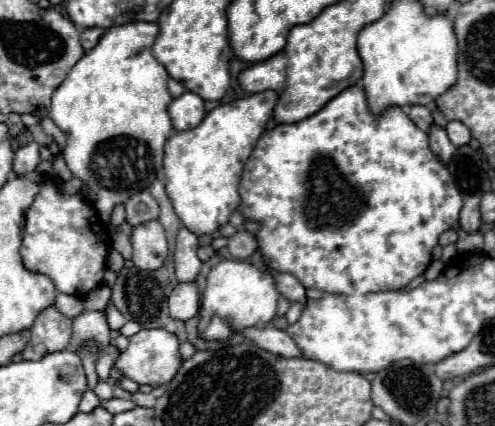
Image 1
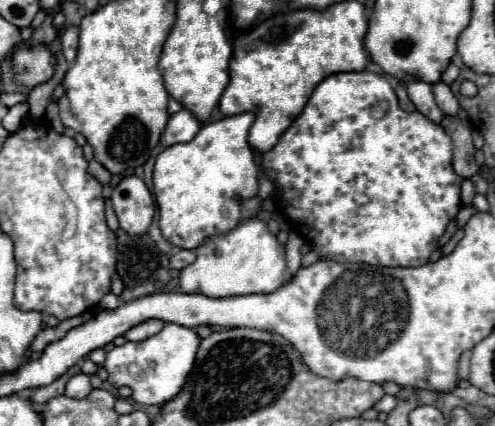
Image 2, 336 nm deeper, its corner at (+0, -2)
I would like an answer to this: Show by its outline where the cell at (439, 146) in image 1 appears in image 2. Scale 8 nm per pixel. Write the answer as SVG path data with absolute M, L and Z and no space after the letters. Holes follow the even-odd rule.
M408 82L406 84L406 90L408 90L408 96L410 100L414 102L416 110L422 112L426 118L434 120L434 124L442 124L442 112L434 100L434 92L432 92L432 86L426 84L426 82Z

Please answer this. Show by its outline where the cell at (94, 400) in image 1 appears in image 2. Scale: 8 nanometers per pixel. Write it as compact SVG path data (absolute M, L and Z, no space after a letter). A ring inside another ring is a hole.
M76 374L66 384L66 396L70 396L70 398L78 398L80 400L80 398L86 398L90 392L92 392L90 376L86 376L86 374Z

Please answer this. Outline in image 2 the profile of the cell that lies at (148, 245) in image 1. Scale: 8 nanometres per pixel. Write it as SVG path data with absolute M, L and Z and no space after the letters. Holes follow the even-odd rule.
M138 176L122 178L112 192L112 206L120 228L130 236L144 236L154 218L154 198Z

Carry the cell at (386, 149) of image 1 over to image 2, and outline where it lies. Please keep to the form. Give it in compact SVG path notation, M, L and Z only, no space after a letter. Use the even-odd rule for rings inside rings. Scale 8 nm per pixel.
M340 72L332 74L326 80L322 80L316 90L312 92L304 112L292 122L292 126L280 136L278 144L262 154L262 174L274 184L276 188L276 200L280 206L280 212L304 234L314 234L312 238L312 250L318 252L322 260L334 260L334 262L354 262L354 264L370 264L370 266L382 266L382 268L414 268L428 262L430 254L436 250L438 240L444 236L446 226L456 218L456 214L462 208L460 198L460 184L462 178L458 176L456 184L456 172L452 170L452 140L444 132L442 126L430 122L420 112L404 112L398 106L398 98L388 84L388 80L382 74L374 72Z

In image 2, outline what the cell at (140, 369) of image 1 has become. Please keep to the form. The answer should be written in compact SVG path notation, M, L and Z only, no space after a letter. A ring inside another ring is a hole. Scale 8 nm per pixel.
M166 324L162 332L142 342L126 342L124 346L116 346L106 354L104 368L108 372L108 382L116 388L128 386L132 390L132 398L140 404L164 404L174 398L190 374L190 368L196 360L200 338L192 328Z

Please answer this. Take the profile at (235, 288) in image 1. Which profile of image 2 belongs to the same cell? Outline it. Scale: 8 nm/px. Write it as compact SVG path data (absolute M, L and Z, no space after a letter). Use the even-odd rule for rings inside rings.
M252 218L238 224L226 236L208 238L198 246L196 262L180 272L180 288L186 294L204 294L210 298L242 296L242 294L270 294L284 284L286 258L280 242L268 232L266 224Z

